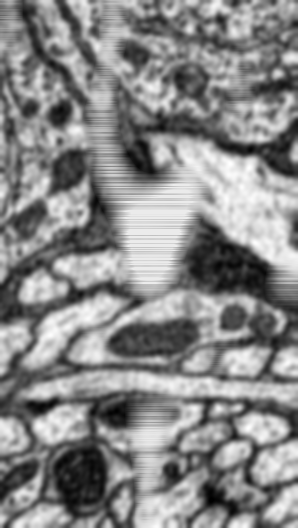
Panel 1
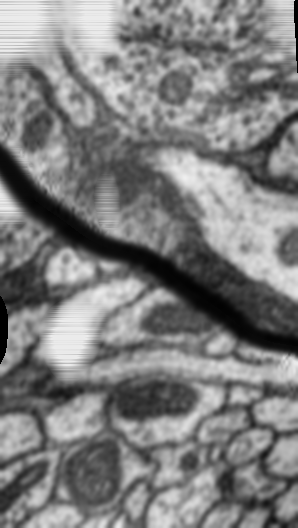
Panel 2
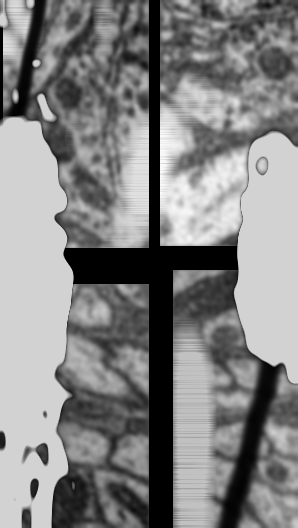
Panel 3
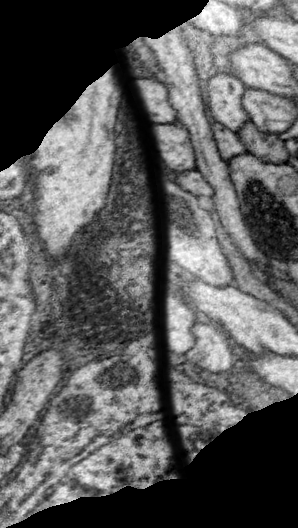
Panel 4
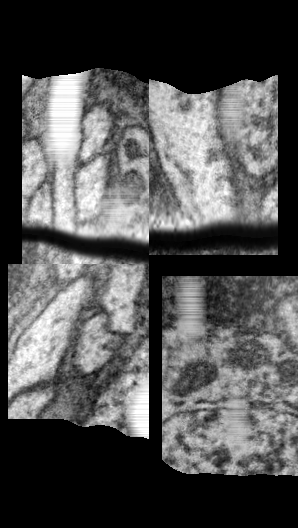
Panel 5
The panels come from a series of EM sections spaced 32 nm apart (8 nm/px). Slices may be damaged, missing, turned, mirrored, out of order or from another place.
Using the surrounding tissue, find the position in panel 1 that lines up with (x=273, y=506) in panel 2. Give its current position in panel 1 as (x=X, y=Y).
(x=254, y=516)

